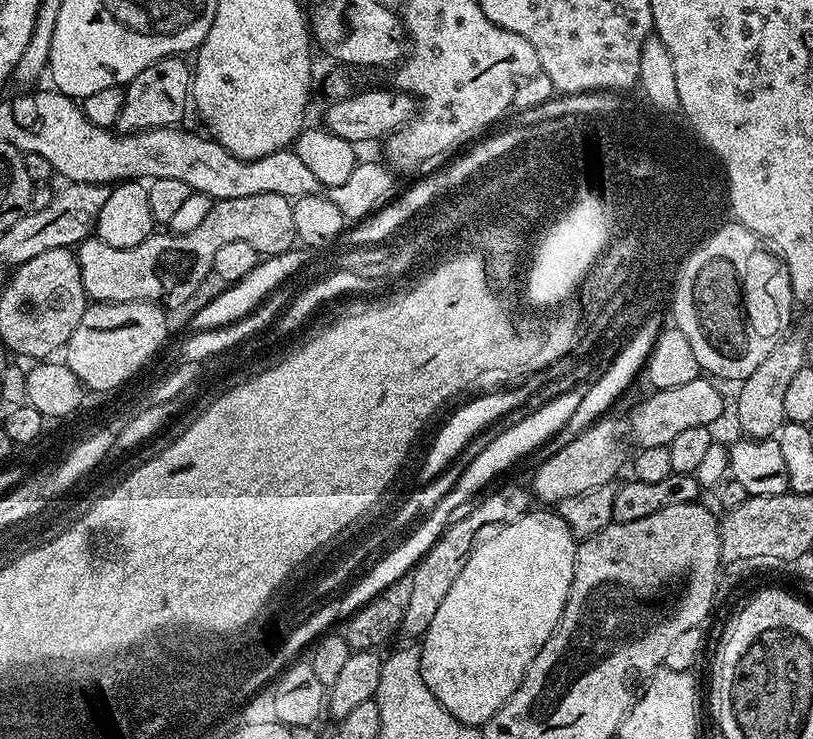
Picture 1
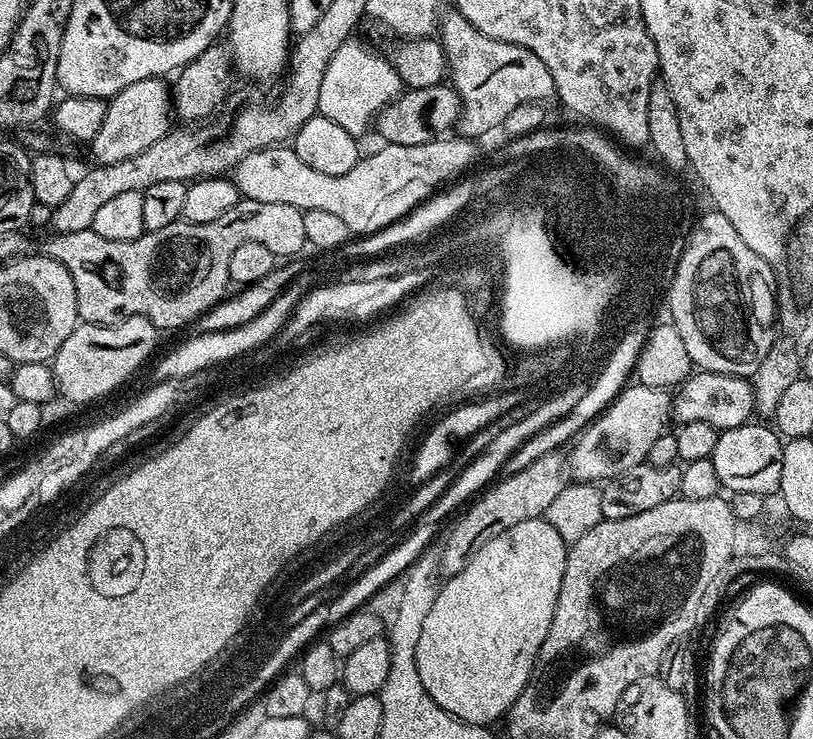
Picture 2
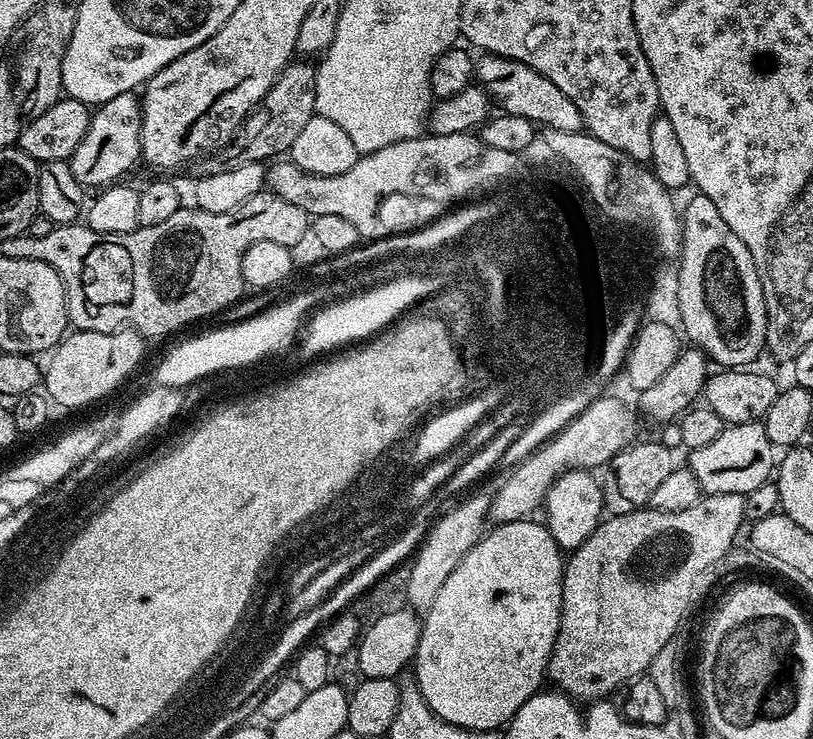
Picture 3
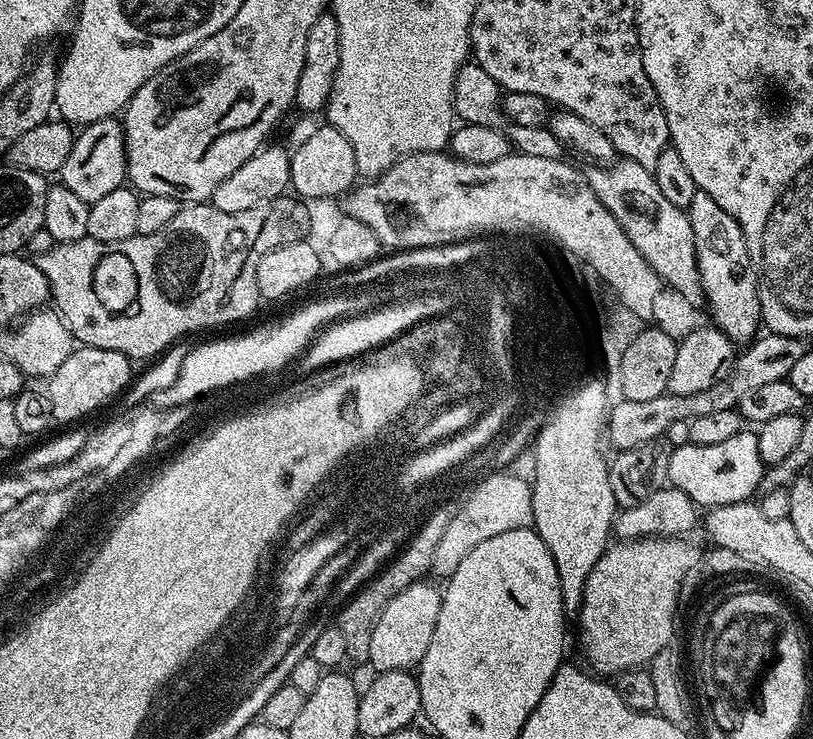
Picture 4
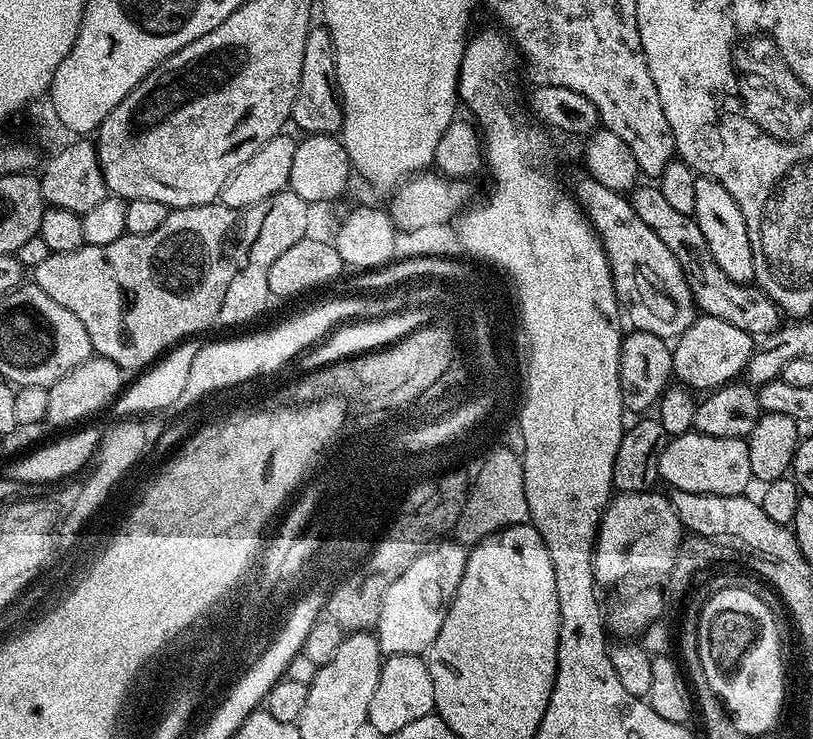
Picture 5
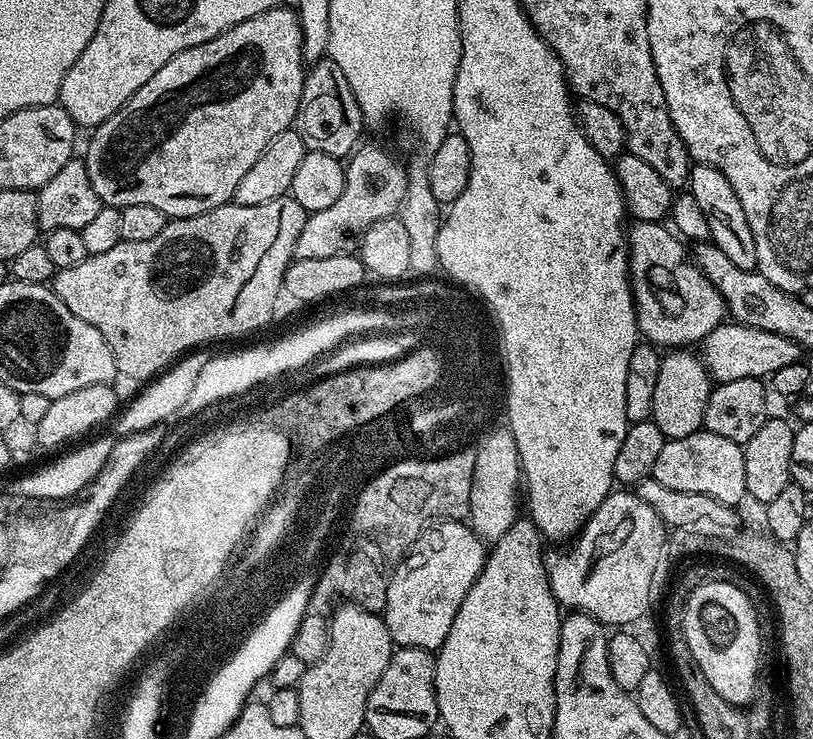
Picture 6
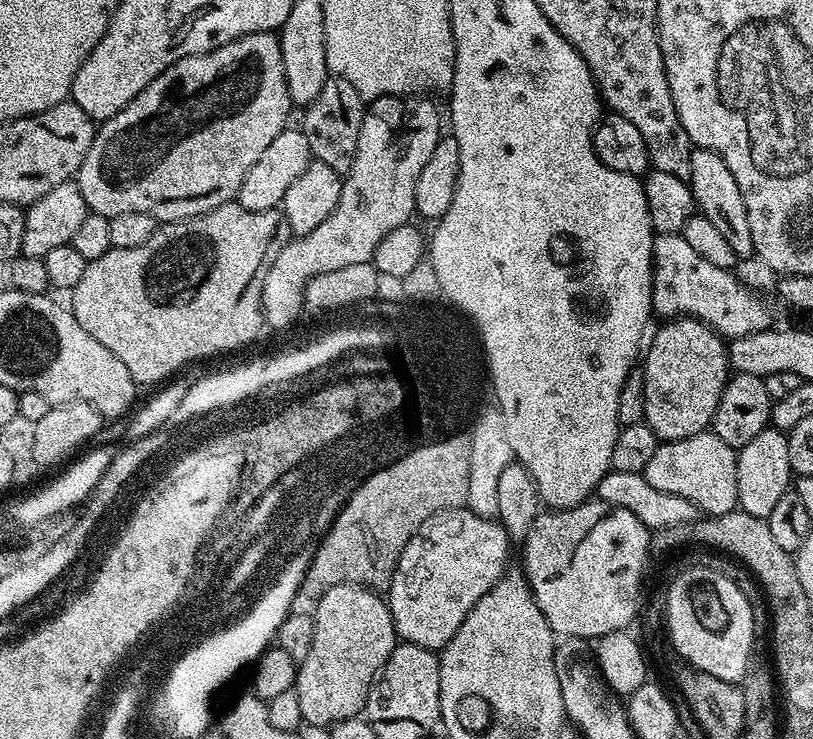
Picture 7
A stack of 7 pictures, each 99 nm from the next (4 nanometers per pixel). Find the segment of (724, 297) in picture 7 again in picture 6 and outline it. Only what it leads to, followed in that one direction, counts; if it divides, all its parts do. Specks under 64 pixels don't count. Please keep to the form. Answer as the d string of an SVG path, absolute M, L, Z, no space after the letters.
M638 220L631 226L626 232L628 281L632 284L639 335L653 346L692 346L703 341L710 330L725 323L722 294L707 280L689 249L684 249L685 241L671 227L654 220Z

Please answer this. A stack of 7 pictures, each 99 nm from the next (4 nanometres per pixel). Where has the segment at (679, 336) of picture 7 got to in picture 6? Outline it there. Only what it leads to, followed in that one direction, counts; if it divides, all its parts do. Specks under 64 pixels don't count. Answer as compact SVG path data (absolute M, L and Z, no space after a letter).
M672 350L658 366L658 382L654 385L654 406L651 420L662 430L665 438L686 438L704 428L706 402L710 398L714 381L704 369L704 361L695 351Z

